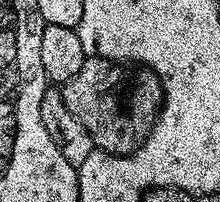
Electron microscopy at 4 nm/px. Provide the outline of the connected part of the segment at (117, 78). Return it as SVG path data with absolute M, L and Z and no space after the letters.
M90 56L85 59L82 70L78 70L74 78L62 85L60 93L66 102L66 110L70 110L70 114L74 114L74 118L82 122L82 126L86 126L86 134L90 134L93 145L99 151L126 156L144 143L144 137L154 126L160 108L164 105L165 91L163 83L148 68L127 62L103 60L101 56Z

